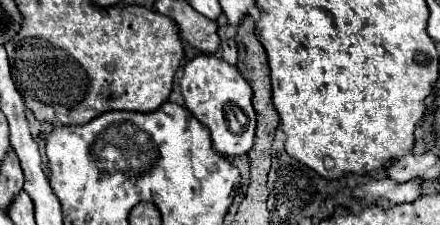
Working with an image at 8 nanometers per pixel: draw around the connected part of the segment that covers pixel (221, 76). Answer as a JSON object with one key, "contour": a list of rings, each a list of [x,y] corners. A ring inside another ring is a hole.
{"contour":[[[198,54],[194,60],[190,60],[184,66],[184,76],[180,80],[182,96],[186,102],[186,108],[194,114],[198,122],[202,122],[210,130],[212,146],[222,156],[240,156],[248,154],[248,150],[254,144],[254,132],[256,132],[256,114],[252,108],[252,88],[244,80],[244,76],[236,70],[236,66],[230,66],[228,62],[210,56],[210,54]],[[230,116],[238,120],[238,124],[244,128],[242,134],[232,132],[230,128]]]}

